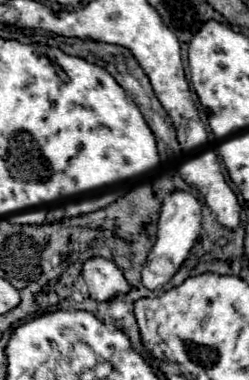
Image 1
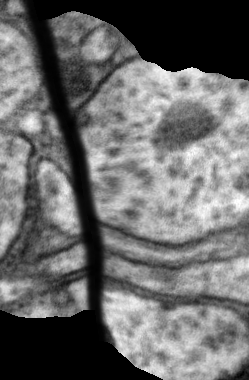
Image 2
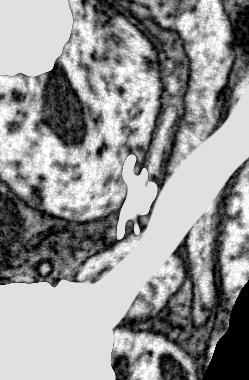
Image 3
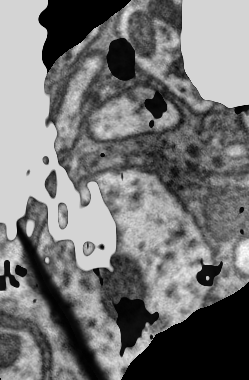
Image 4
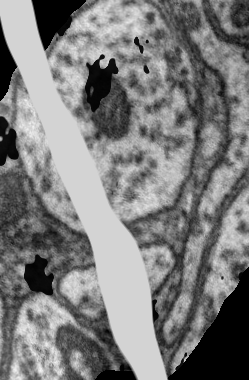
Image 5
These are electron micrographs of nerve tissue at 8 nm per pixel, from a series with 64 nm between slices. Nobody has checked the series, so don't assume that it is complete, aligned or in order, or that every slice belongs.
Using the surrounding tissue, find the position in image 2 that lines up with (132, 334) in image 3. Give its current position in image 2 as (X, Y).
(22, 188)

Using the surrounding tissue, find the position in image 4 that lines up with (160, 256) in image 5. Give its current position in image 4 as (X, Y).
(110, 125)

